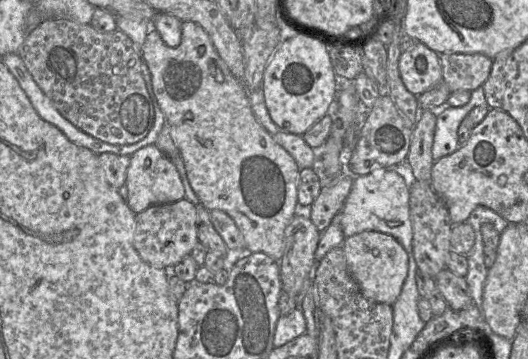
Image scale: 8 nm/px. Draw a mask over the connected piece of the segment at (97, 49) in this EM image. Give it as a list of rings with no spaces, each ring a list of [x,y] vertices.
[[[47,19],[26,35],[18,54],[24,61],[27,69],[33,76],[44,94],[51,100],[60,114],[73,125],[85,133],[111,145],[131,145],[144,139],[155,120],[153,101],[147,90],[145,80],[141,74],[142,56],[141,51],[136,50],[132,40],[122,31],[99,32],[91,24],[80,24],[69,19]]]

